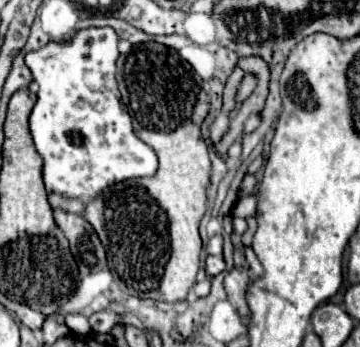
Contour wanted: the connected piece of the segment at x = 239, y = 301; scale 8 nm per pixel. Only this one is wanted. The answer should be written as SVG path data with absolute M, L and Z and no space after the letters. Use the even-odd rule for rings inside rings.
M233 267L227 275L225 275L225 291L229 301L235 305L235 309L241 315L241 321L247 325L251 319L251 311L247 307L245 301L245 293L247 293L247 285L251 281L251 273L247 267Z

